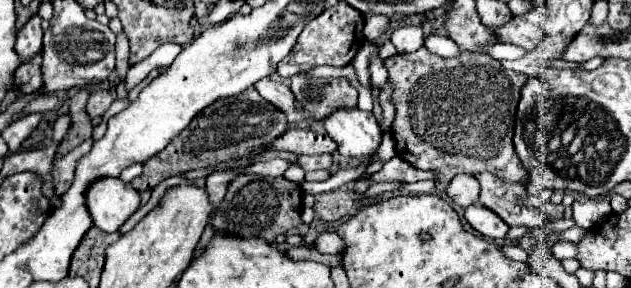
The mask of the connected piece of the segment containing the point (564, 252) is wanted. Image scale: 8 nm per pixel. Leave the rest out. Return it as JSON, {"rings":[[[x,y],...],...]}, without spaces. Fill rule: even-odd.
{"rings":[[[556,242],[552,248],[552,254],[556,260],[564,260],[564,258],[576,258],[578,254],[578,244],[574,242]]]}

